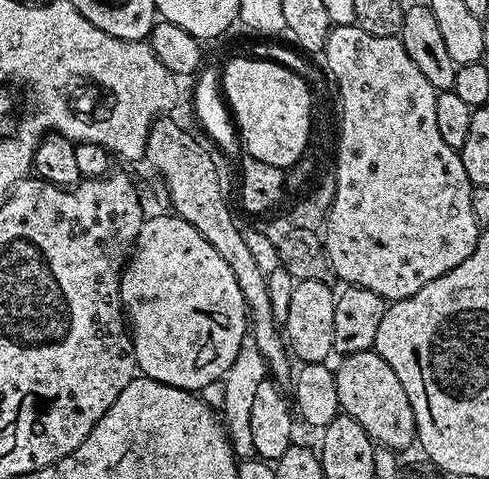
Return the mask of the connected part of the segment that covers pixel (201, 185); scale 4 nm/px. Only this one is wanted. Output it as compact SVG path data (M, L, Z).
M168 115L160 116L151 124L147 136L146 160L151 160L152 167L163 176L162 184L171 195L170 208L191 223L208 240L213 251L217 251L217 255L229 263L233 275L237 275L237 287L241 287L247 304L249 331L257 339L257 348L267 364L268 374L276 382L290 382L293 377L293 357L284 330L273 315L273 303L269 301L267 290L267 274L263 273L253 259L243 238L243 229L235 226L235 221L231 218L231 209L223 198L223 185L219 182L219 169L215 166L210 151L187 129L189 128L174 122Z

